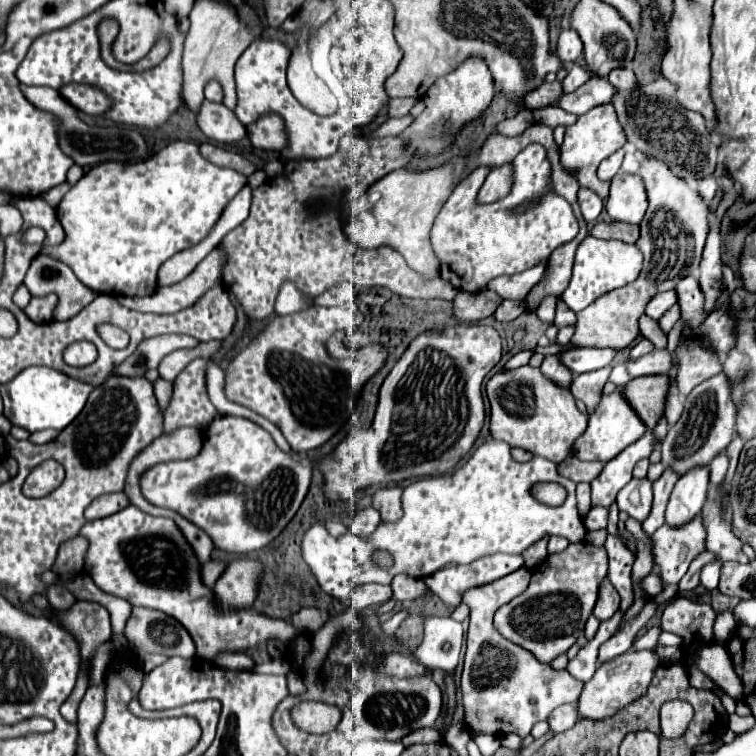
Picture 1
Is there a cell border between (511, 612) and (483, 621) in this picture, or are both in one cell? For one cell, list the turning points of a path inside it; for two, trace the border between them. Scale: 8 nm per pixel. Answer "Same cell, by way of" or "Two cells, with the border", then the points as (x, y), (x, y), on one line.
Two cells, with the border (531, 578), (526, 591), (519, 597), (512, 599), (509, 603), (502, 605), (494, 617), (496, 629), (508, 641), (519, 645), (525, 650)

